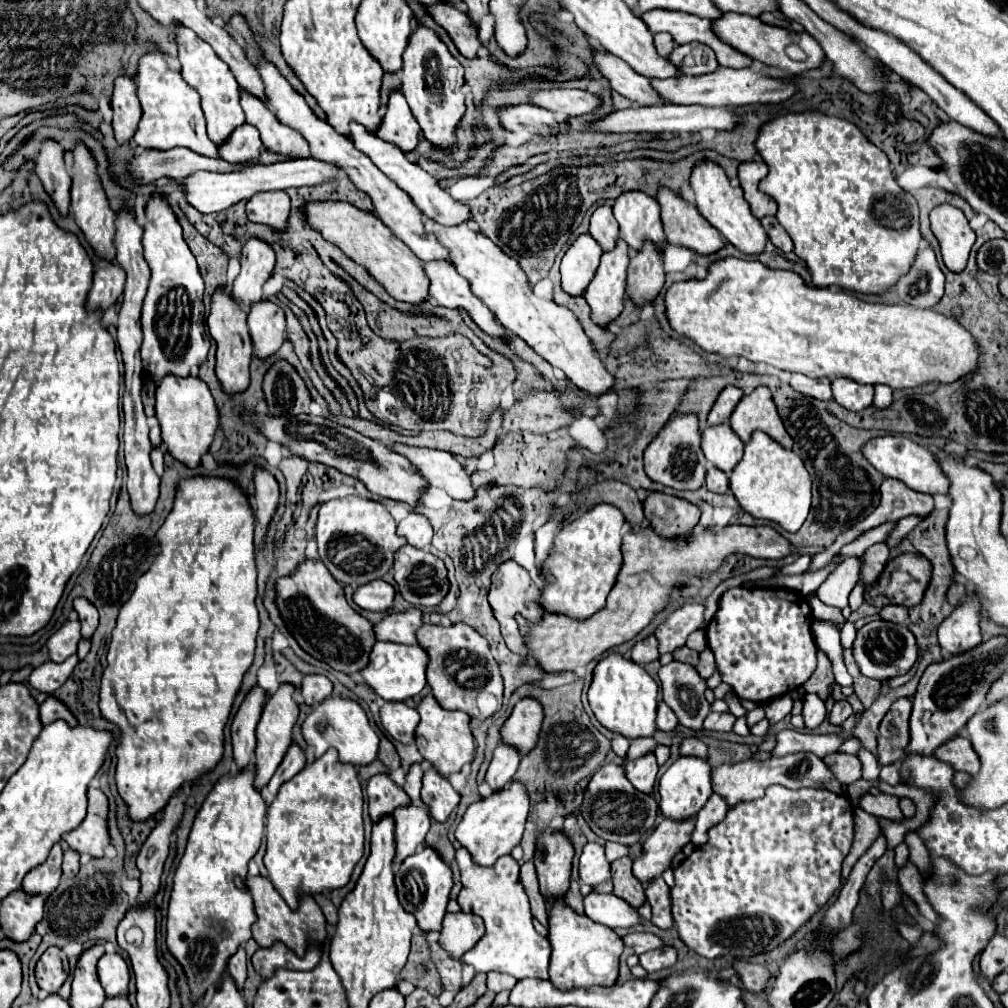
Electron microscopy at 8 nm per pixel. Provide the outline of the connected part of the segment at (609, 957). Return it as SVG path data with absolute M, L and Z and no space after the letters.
M546 902L548 940L552 946L550 980L560 990L612 986L618 978L618 958L624 950L622 938L604 924L592 922L586 914L574 912L566 902Z

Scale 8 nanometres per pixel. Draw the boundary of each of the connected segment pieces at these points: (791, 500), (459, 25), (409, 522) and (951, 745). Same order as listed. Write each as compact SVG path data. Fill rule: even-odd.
M754 432L744 446L744 456L732 470L730 488L742 510L750 512L754 518L776 522L788 532L800 530L810 512L812 480L804 462L764 432Z
M442 2L426 6L426 10L434 18L434 22L448 32L448 36L452 38L452 42L464 58L476 58L476 52L482 46L482 42L478 38L478 32L470 26L470 20L464 12Z
M408 514L400 524L398 524L398 534L406 538L406 542L414 548L428 548L432 540L432 526L422 514Z
M962 736L950 738L942 746L938 746L934 750L934 756L938 760L942 760L942 762L948 762L956 772L966 772L966 774L974 776L980 770L978 754L974 752L970 740L962 738Z

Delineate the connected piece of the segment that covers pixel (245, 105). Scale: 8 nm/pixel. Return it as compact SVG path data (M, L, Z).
M240 92L240 96L242 96L240 104L246 114L246 122L258 128L264 148L268 152L280 154L290 160L310 158L310 148L308 142L304 142L302 134L296 134L296 130L278 122L278 118L258 98L244 92Z

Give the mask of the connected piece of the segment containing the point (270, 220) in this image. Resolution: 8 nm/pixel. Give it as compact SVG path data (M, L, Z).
M260 192L254 194L246 204L246 214L250 222L266 224L276 232L286 232L290 198L286 192Z

